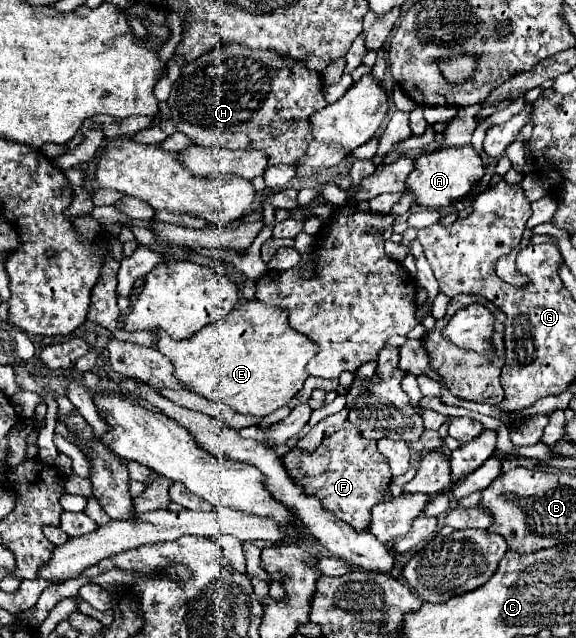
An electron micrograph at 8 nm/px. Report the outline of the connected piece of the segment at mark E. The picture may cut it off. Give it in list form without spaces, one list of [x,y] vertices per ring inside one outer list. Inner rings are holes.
[[[260,300],[240,302],[228,316],[184,340],[174,340],[160,328],[150,330],[150,334],[154,348],[172,362],[174,378],[190,392],[258,418],[288,404],[302,390],[308,378],[306,364],[316,354],[314,342],[288,326],[282,308],[266,306]]]

